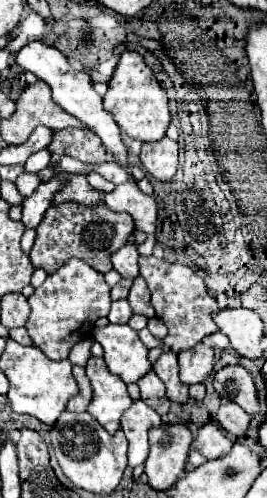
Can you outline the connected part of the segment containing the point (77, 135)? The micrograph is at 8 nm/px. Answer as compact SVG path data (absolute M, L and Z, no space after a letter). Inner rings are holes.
M62 129L52 133L52 141L46 147L50 151L50 167L56 167L62 157L74 157L86 165L106 163L106 151L90 135L88 129Z

